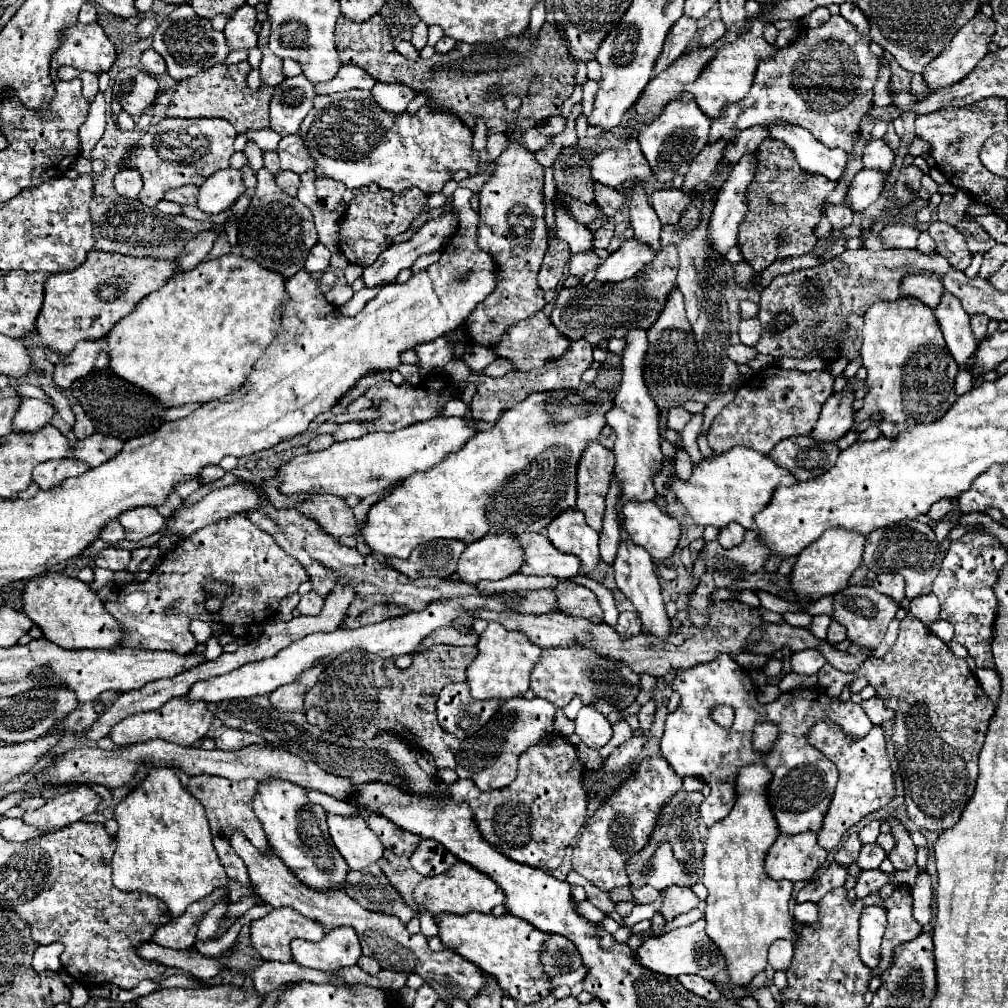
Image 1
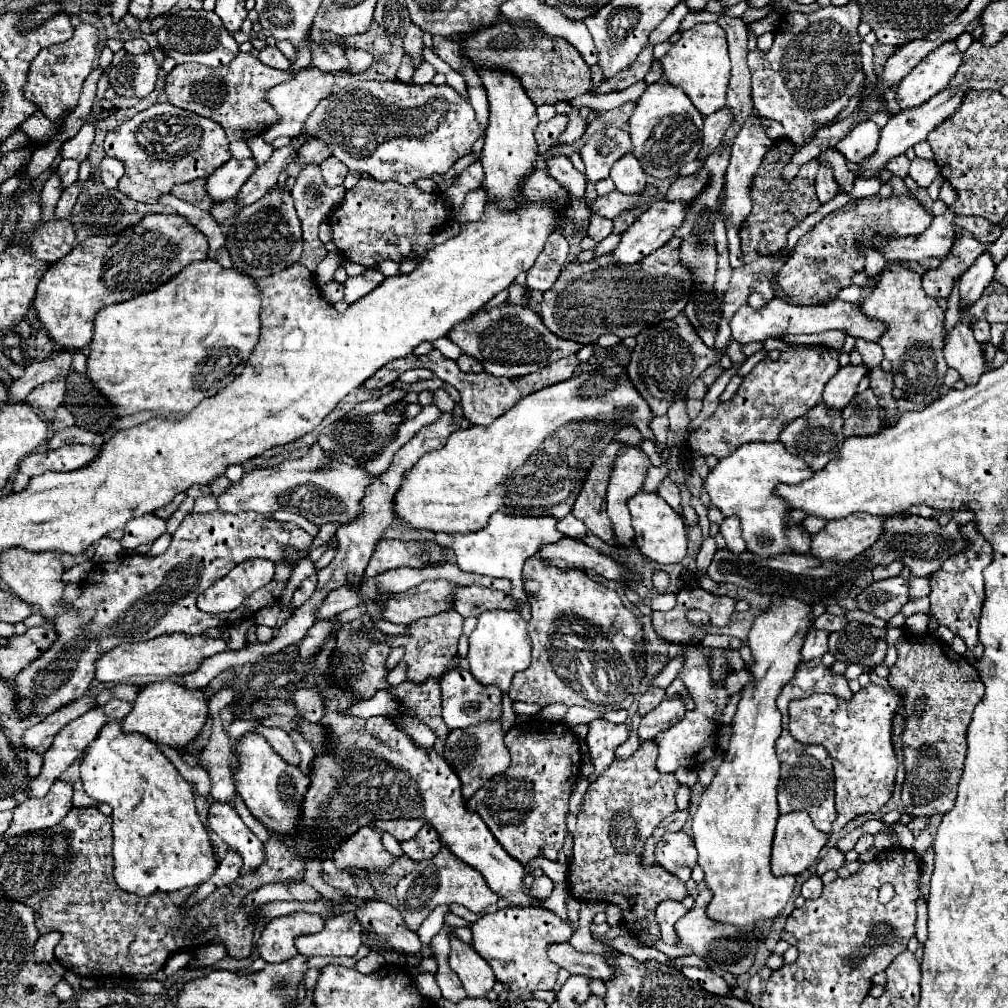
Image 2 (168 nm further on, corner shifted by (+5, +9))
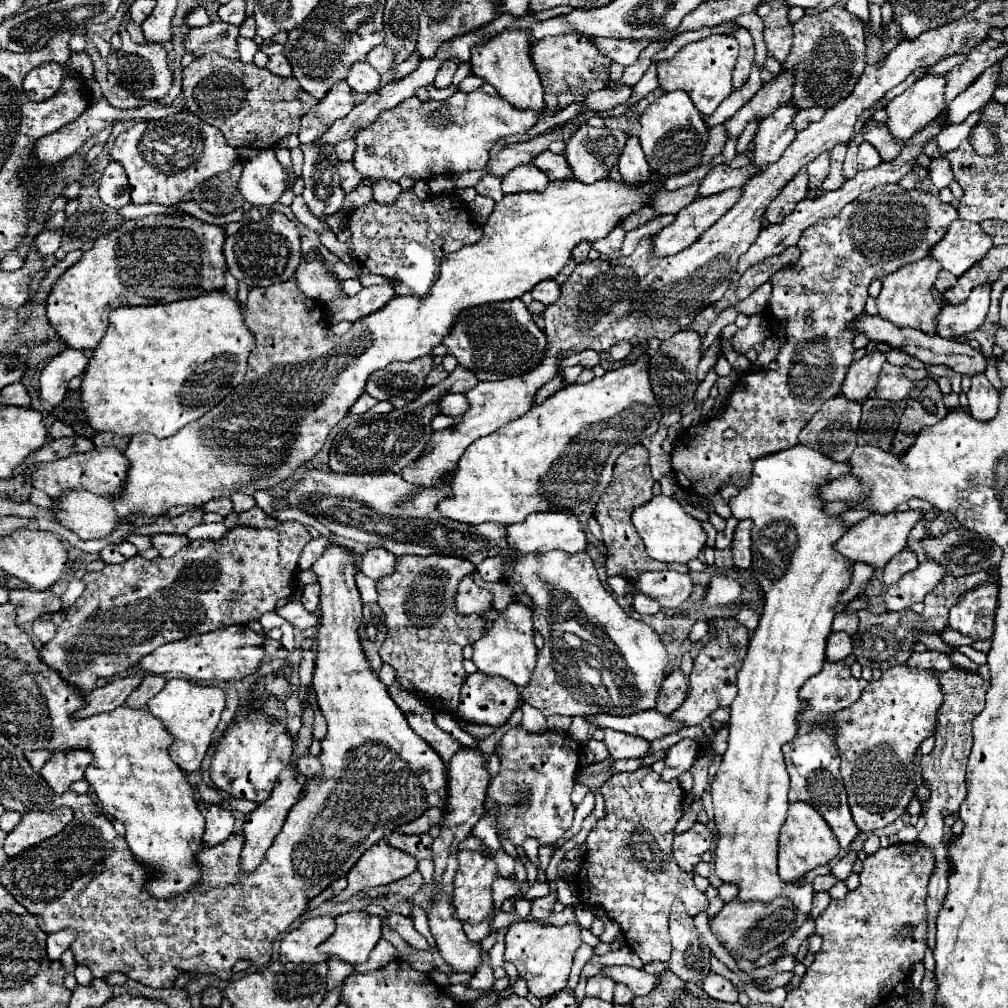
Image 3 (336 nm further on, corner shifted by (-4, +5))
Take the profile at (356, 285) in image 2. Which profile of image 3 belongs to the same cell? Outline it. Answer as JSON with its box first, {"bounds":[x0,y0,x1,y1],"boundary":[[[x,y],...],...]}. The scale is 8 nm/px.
{"bounds":[326,285,394,323],"boundary":[[[374,285],[374,287],[362,289],[354,297],[328,301],[326,311],[328,311],[330,323],[338,323],[342,319],[354,323],[354,321],[362,319],[364,315],[370,315],[370,313],[382,309],[392,297],[394,297],[392,285]]]}

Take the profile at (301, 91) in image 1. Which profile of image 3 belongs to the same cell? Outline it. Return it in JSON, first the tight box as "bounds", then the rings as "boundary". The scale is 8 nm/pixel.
{"bounds":[300,81,354,143],"boundary":[[[338,81],[324,99],[318,101],[316,107],[312,107],[306,115],[302,115],[302,125],[300,125],[300,143],[310,143],[318,135],[322,135],[332,121],[342,119],[350,113],[354,107],[354,99],[350,95],[350,87],[346,81]]]}

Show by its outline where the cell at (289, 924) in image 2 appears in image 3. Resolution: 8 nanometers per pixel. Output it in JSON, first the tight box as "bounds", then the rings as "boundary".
{"bounds":[280,917,334,963],"boundary":[[[312,917],[306,919],[298,929],[286,933],[280,941],[282,963],[320,963],[328,961],[326,955],[318,953],[318,945],[334,933],[334,917]]]}

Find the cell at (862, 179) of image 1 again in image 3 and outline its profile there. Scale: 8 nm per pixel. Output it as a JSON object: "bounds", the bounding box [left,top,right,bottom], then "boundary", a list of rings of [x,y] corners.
{"bounds":[946,65,998,125],"boundary":[[[998,65],[988,67],[966,91],[954,97],[950,105],[946,107],[946,125],[956,125],[962,123],[972,111],[982,109],[994,95],[996,81],[998,81]]]}

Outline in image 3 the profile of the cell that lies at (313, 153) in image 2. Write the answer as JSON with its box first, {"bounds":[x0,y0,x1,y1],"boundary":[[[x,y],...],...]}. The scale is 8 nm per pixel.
{"bounds":[336,139,356,161],"boundary":[[[346,139],[346,141],[342,141],[342,143],[336,145],[336,155],[338,155],[340,161],[352,161],[354,149],[356,149],[354,139]]]}

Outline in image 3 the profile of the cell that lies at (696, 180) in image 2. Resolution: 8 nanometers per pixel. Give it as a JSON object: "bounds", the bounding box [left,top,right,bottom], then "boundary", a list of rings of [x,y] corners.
{"bounds":[698,165,756,199],"boundary":[[[716,165],[702,181],[698,189],[698,199],[700,197],[710,197],[716,193],[722,193],[732,187],[742,187],[746,179],[750,179],[756,173],[756,167],[746,165],[742,169],[732,169],[728,165]]]}

